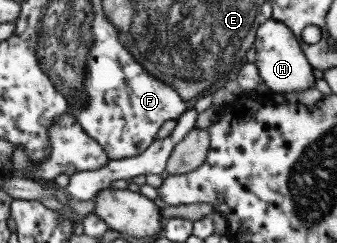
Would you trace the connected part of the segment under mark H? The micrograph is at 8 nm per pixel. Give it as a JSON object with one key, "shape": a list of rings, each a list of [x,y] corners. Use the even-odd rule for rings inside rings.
{"shape":[[[274,19],[261,20],[255,35],[256,56],[255,65],[264,84],[271,94],[290,96],[294,92],[302,92],[316,84],[314,68],[310,66],[298,38],[282,21]]]}

